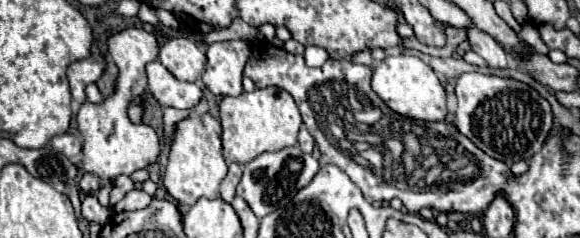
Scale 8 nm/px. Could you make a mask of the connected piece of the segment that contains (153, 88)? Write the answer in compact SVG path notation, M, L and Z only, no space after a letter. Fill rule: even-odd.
M151 61L147 65L147 77L149 77L149 91L161 105L189 109L195 107L203 97L199 85L175 79L167 71L167 67L163 67L159 61Z

